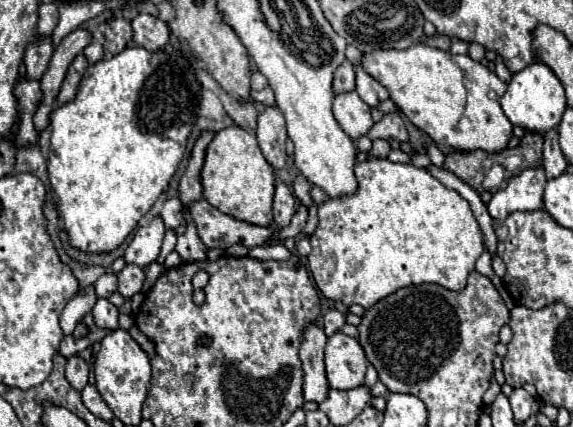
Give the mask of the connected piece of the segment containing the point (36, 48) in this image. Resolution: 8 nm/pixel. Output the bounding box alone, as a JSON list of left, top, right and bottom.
[25,38,53,80]

